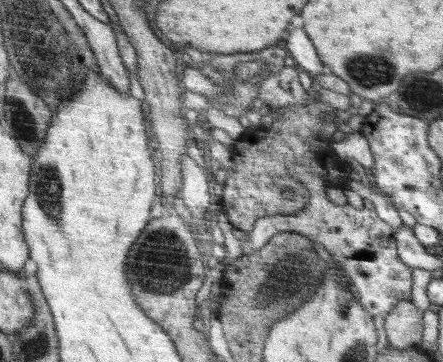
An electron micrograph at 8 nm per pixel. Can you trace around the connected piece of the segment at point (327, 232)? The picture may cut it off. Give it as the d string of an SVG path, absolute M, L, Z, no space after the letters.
M291 164L288 170L292 177L308 188L311 194L309 203L298 214L259 218L248 232L248 241L241 241L243 254L254 254L275 234L284 231L298 232L302 236L309 237L313 242L320 243L340 264L340 268L350 278L359 301L369 315L386 318L400 301L410 301L413 268L406 266L400 260L394 240L395 230L374 210L366 207L358 209L348 203L343 206L332 203L325 195L326 182L313 172L313 167Z

